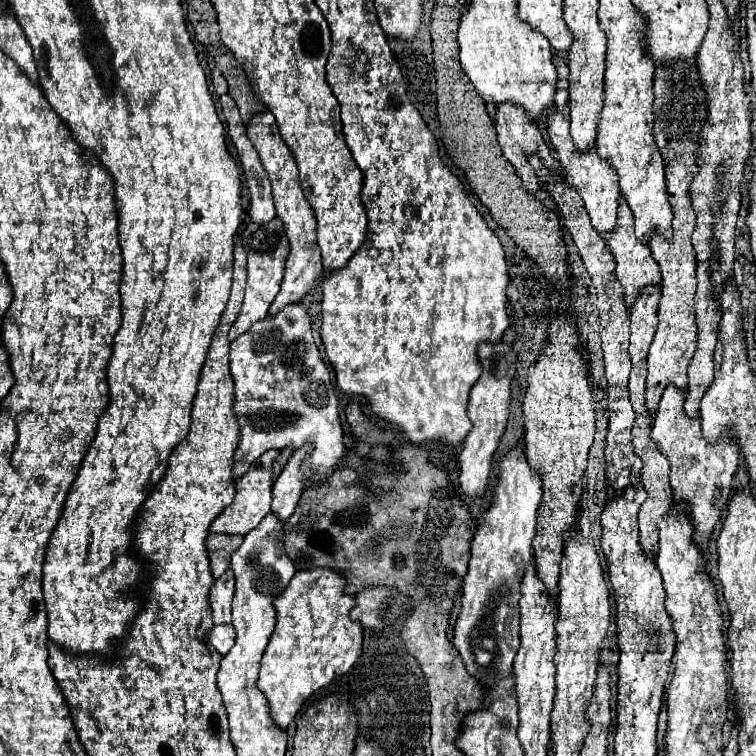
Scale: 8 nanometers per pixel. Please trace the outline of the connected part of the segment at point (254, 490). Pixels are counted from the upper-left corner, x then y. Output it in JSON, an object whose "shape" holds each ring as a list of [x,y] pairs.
{"shape":[[[266,451],[260,459],[256,459],[244,477],[236,481],[236,497],[222,511],[218,519],[210,525],[210,533],[226,533],[226,535],[246,535],[250,529],[254,529],[268,513],[270,513],[270,501],[272,501],[272,463],[278,457],[278,451]]]}

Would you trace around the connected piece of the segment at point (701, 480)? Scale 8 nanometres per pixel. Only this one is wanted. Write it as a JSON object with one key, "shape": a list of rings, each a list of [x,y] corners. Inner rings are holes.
{"shape":[[[668,385],[654,419],[650,439],[670,461],[670,485],[674,503],[686,505],[686,513],[694,525],[692,539],[696,547],[702,549],[710,541],[716,523],[722,519],[728,507],[732,495],[732,477],[738,469],[738,445],[728,441],[728,437],[716,445],[710,445],[700,433],[700,419],[688,419],[682,405],[684,393],[674,385]]]}

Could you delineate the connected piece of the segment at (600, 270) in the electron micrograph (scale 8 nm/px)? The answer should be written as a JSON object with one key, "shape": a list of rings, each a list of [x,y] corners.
{"shape":[[[568,183],[568,231],[572,233],[572,239],[580,251],[580,257],[584,261],[586,271],[590,273],[590,279],[596,287],[598,295],[598,311],[600,311],[600,337],[602,337],[602,351],[604,351],[604,365],[606,365],[606,379],[608,379],[608,445],[606,445],[606,481],[612,485],[616,495],[622,495],[628,485],[632,485],[632,473],[640,473],[640,459],[632,453],[632,423],[634,423],[634,411],[628,401],[628,373],[630,373],[630,357],[628,357],[628,337],[630,337],[630,311],[624,305],[624,293],[622,285],[616,279],[614,271],[614,257],[606,245],[606,241],[596,233],[596,229],[590,223],[590,217],[586,209],[582,207],[580,195],[576,189]]]}

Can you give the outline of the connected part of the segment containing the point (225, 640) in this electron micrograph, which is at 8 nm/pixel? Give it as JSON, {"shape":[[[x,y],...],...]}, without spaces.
{"shape":[[[216,625],[210,631],[210,643],[216,647],[220,655],[226,655],[230,651],[230,647],[234,645],[234,639],[236,639],[236,633],[232,625]]]}

